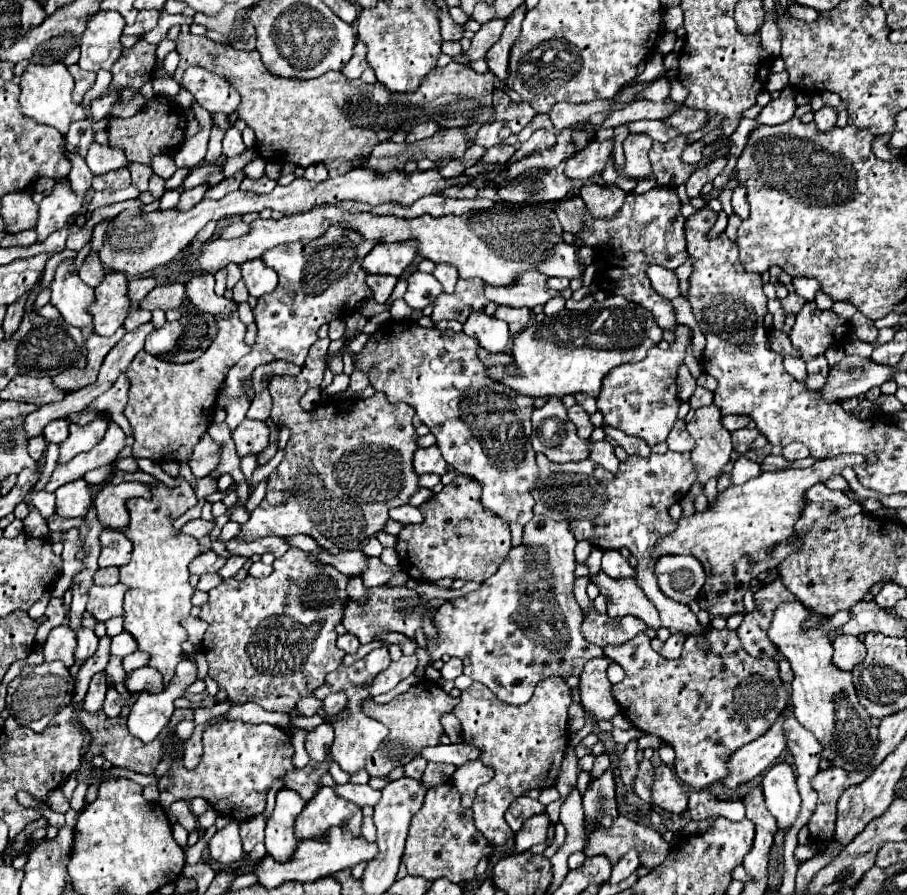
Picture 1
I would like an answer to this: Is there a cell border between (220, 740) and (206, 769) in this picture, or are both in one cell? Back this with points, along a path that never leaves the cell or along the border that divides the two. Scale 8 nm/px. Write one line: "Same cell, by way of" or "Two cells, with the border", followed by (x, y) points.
Same cell, by way of (213, 757)

